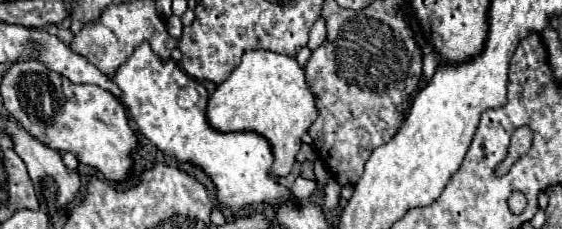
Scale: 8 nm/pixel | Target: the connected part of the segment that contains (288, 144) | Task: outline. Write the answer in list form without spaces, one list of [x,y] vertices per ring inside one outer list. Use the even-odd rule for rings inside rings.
[[[262,49],[246,51],[242,55],[242,63],[216,87],[206,107],[206,119],[216,131],[254,131],[270,143],[274,153],[270,173],[274,177],[286,177],[292,171],[296,153],[302,145],[302,135],[314,123],[316,113],[314,95],[308,91],[304,69],[298,67],[296,59]]]

